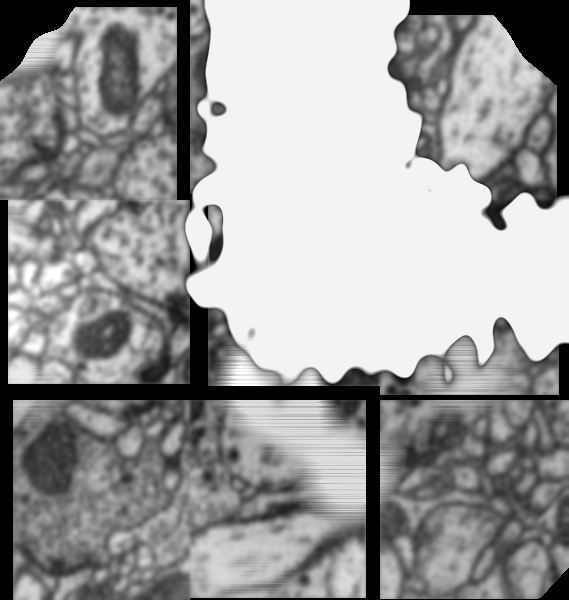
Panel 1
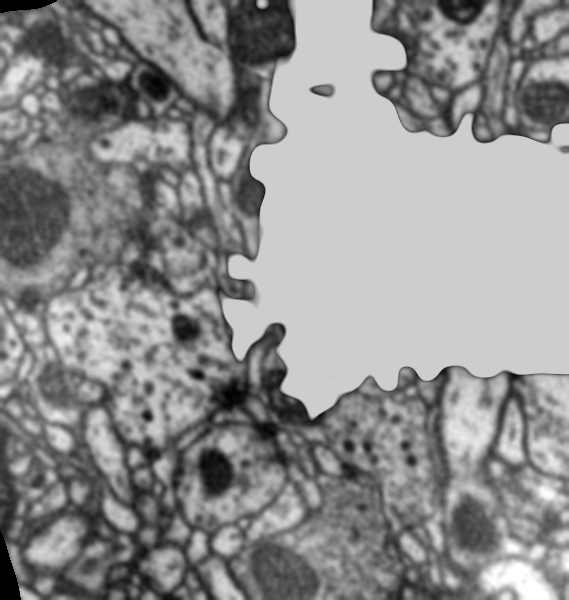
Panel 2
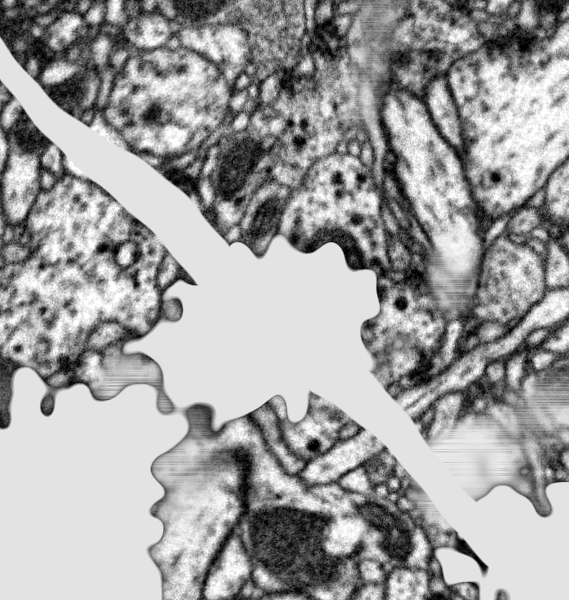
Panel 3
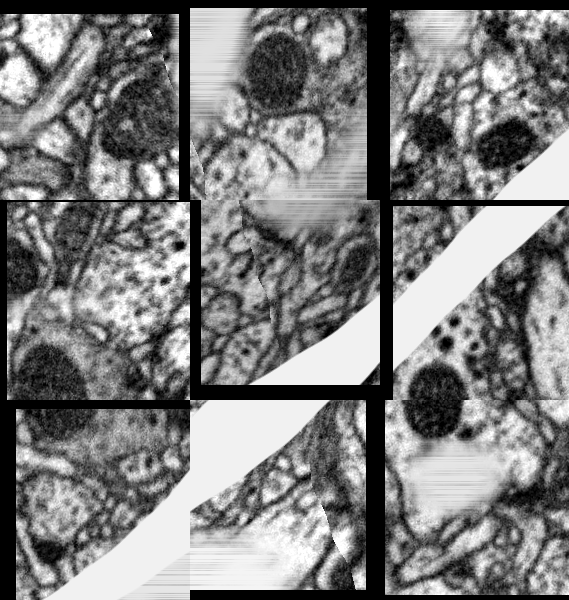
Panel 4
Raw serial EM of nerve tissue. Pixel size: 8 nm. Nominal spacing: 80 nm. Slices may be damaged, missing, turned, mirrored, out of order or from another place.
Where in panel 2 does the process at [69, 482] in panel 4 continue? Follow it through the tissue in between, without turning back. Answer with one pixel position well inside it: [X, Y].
[9, 123]

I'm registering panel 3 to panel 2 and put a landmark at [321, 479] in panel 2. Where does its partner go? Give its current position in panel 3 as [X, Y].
[256, 74]

